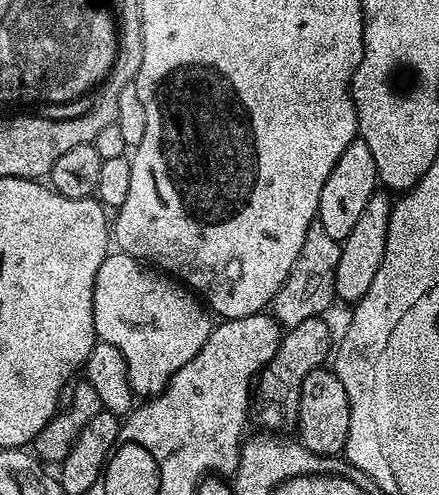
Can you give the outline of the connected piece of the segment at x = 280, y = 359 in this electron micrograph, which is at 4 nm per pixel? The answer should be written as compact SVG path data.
M319 317L302 321L283 332L274 357L258 376L258 391L260 387L260 395L264 398L264 408L260 411L261 428L275 433L288 433L295 428L302 381L306 373L316 367L325 366L324 358L327 355L329 358L333 347L334 335L332 339L332 331L328 328L327 321Z

